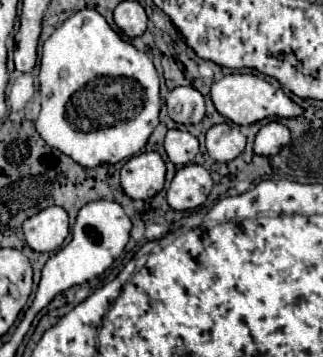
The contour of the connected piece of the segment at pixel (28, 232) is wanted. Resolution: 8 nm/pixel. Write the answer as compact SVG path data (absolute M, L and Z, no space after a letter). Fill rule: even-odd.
M47 207L23 223L23 237L33 251L55 251L69 233L69 217L61 207Z

